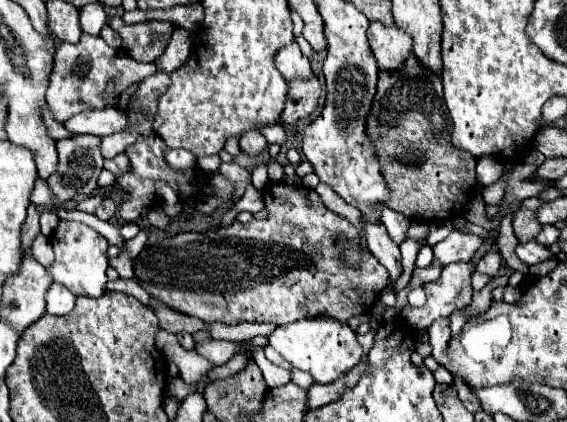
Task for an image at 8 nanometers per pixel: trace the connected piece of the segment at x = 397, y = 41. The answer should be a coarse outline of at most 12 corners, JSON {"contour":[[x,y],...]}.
{"contour":[[371,23],[367,39],[379,69],[407,59],[413,39],[397,25]]}

